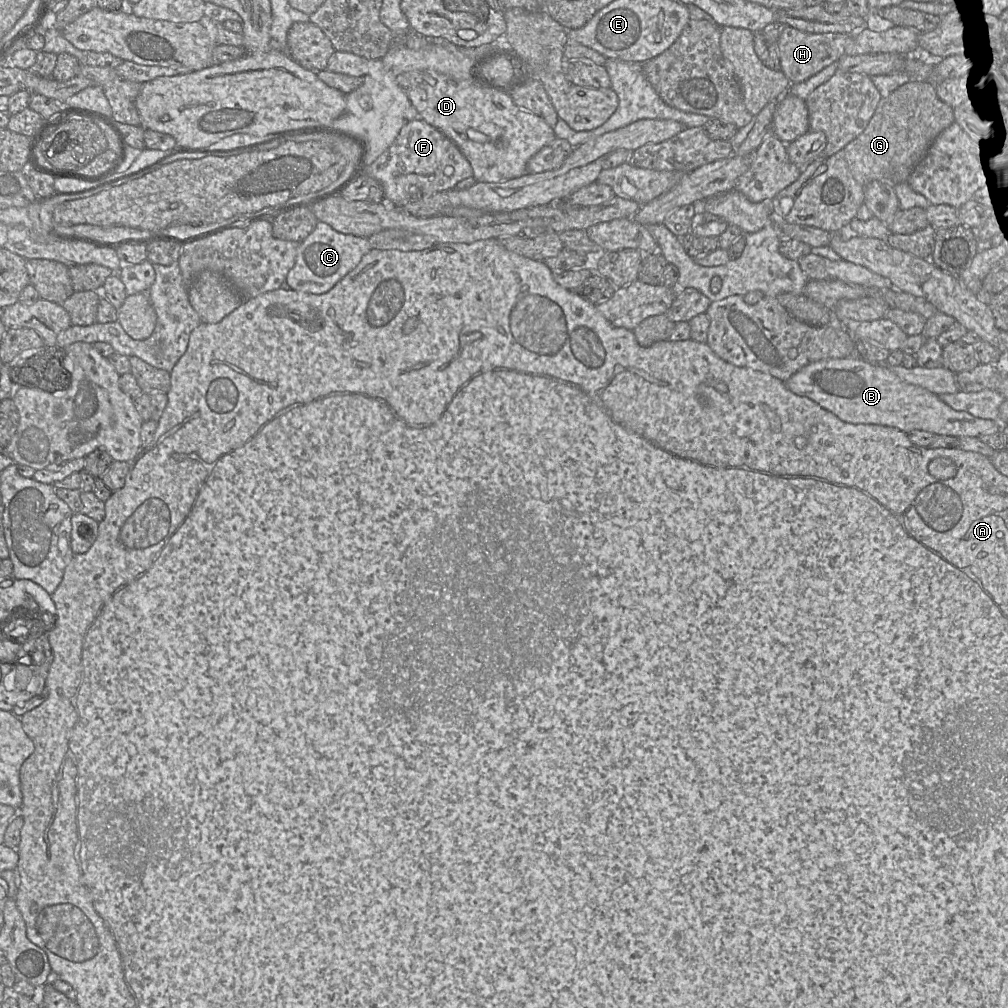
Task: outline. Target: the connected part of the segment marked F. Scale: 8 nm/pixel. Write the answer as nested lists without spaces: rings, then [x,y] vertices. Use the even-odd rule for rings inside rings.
[[[421,118],[407,121],[392,145],[361,173],[377,180],[383,187],[384,200],[402,208],[410,201],[410,192],[424,197],[451,190],[471,176],[473,169],[458,146],[441,131]]]

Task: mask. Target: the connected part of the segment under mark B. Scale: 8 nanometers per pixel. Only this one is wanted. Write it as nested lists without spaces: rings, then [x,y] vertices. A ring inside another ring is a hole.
[[[859,356],[812,362],[793,374],[785,381],[785,385],[793,393],[810,398],[841,420],[853,424],[878,424],[895,427],[905,433],[923,430],[936,435],[954,437],[978,437],[994,433],[1002,427],[1001,423],[991,419],[982,419],[965,411],[954,410],[943,402],[938,395],[921,386],[900,379],[886,364],[871,363]]]

